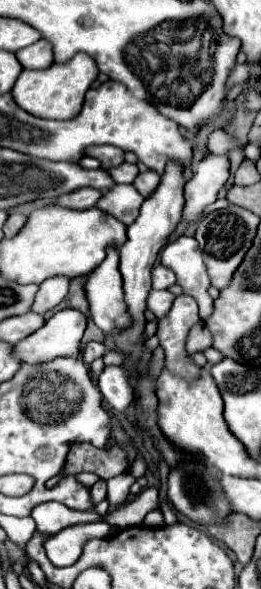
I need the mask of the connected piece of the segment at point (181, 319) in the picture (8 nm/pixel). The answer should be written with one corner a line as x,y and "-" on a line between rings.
179,295
173,303
171,315
167,315
167,319
161,319
157,325
157,337
161,341
161,347
165,349
165,367
185,379
197,377
199,369
189,361
189,355
185,351
187,331
197,321
197,301
193,301
193,297

